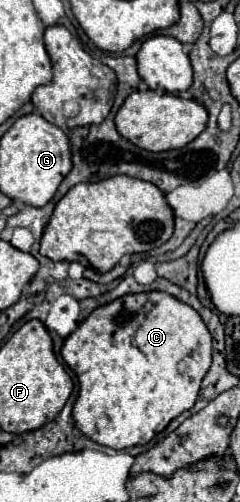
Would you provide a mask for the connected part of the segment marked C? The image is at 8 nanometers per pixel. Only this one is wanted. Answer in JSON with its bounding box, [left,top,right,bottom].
[62,291,212,449]

